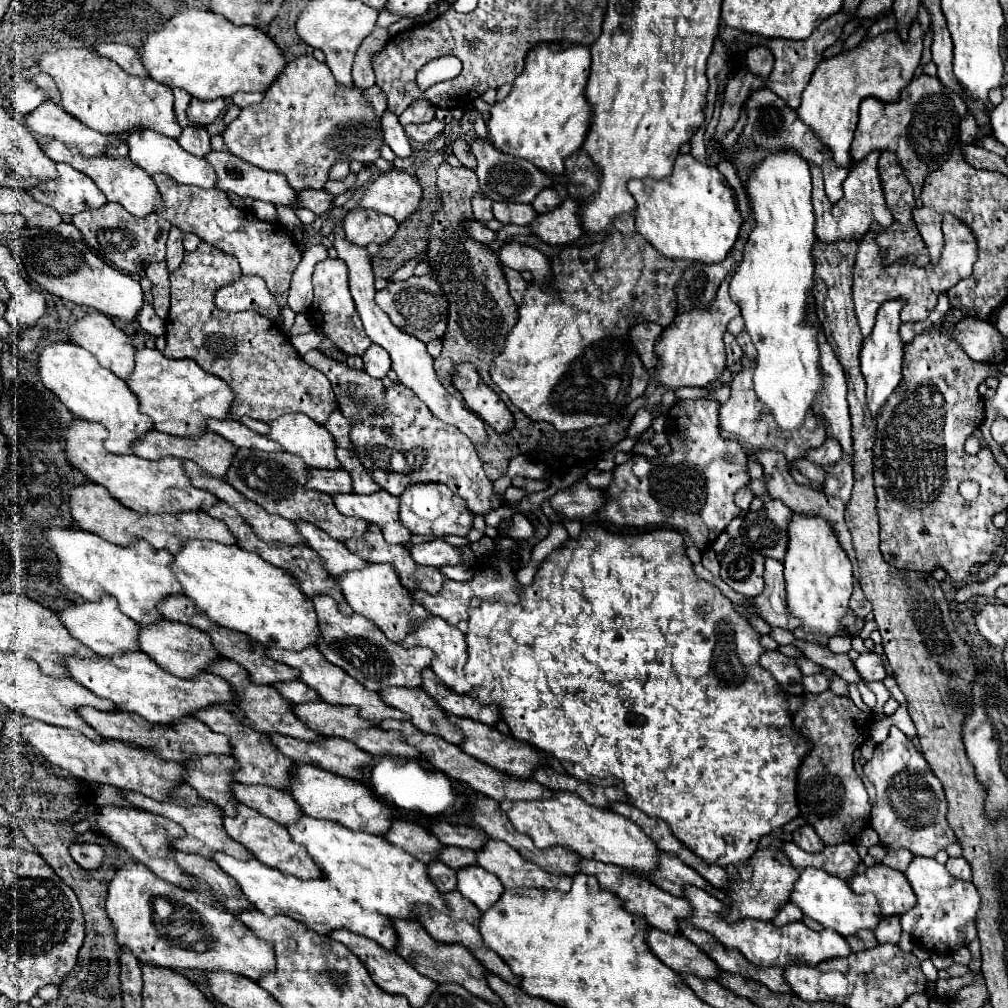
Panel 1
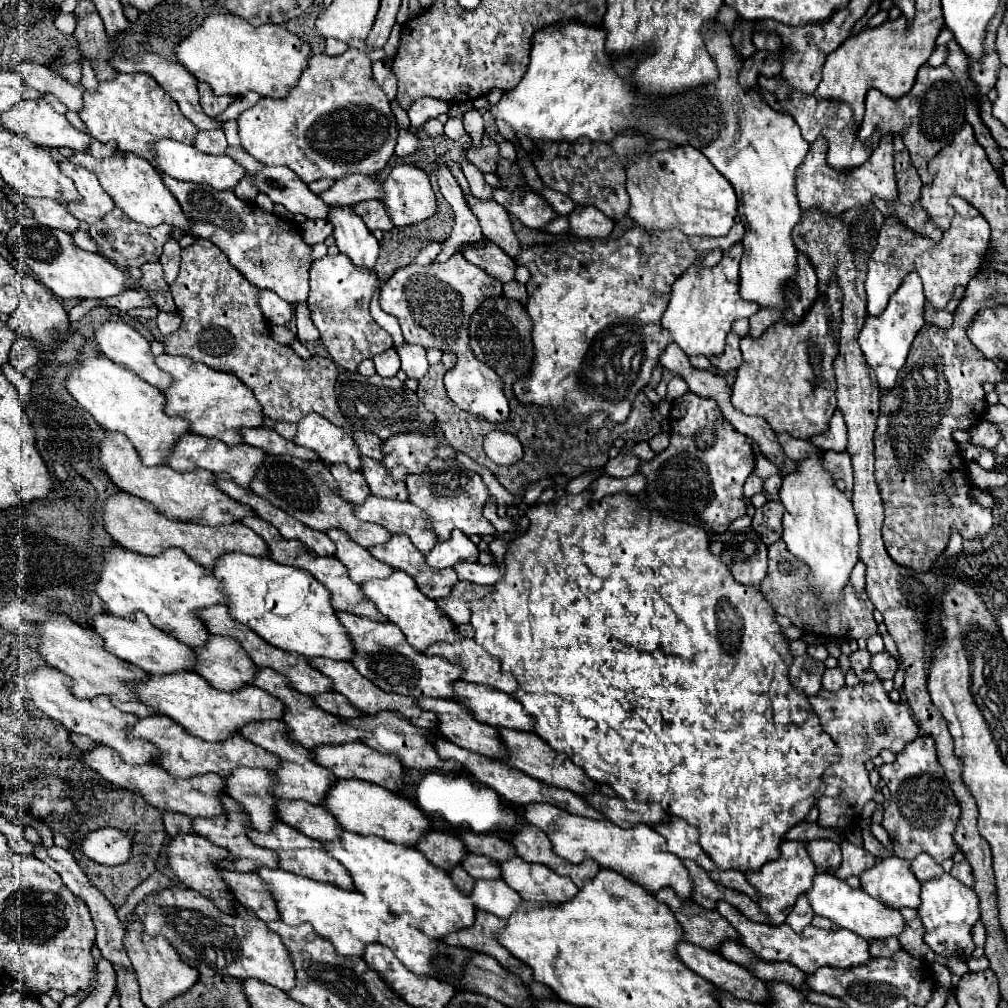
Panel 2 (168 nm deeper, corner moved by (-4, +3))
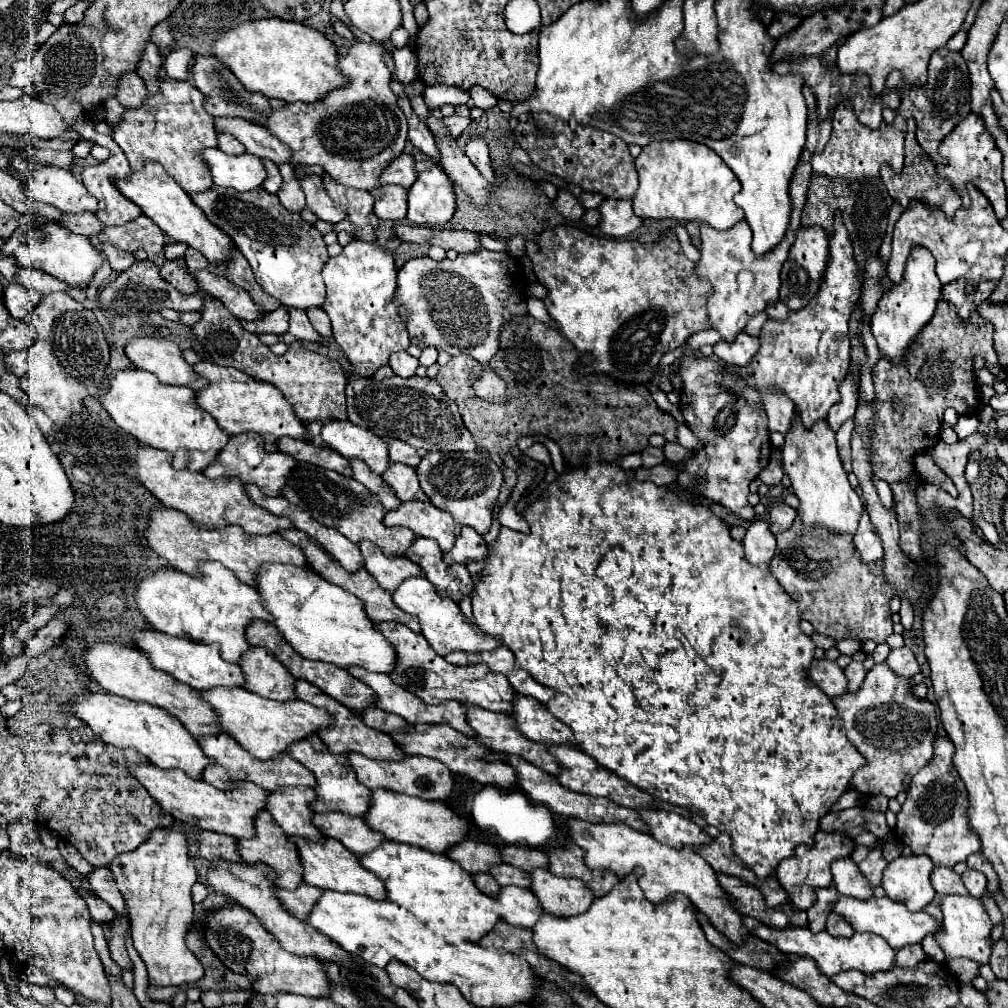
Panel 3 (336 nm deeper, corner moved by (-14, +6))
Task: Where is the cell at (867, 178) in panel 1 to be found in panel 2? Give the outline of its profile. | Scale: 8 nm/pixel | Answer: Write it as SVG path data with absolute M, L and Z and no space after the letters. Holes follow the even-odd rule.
M892 134L882 136L878 148L870 154L870 158L848 172L840 172L830 168L826 161L828 145L825 139L820 136L814 144L810 144L810 150L806 154L806 160L802 162L798 170L798 200L802 208L822 208L832 214L840 214L852 206L860 206L870 202L872 198L882 198L882 200L896 200L898 190L896 190L896 178L894 178L894 146L892 146Z

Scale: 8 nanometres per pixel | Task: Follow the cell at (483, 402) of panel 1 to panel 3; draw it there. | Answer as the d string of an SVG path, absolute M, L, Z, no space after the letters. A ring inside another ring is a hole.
M480 251L472 255L458 255L454 261L434 261L430 257L410 259L398 271L398 287L396 287L396 303L400 307L400 315L406 321L410 341L421 348L435 347L438 351L445 351L451 356L457 353L472 355L480 365L482 373L472 385L476 395L490 403L504 403L506 401L506 383L500 379L494 369L490 367L492 355L498 351L498 331L502 323L506 323L512 315L526 315L526 299L524 299L524 277L518 261L512 259L508 253L494 253L494 251Z

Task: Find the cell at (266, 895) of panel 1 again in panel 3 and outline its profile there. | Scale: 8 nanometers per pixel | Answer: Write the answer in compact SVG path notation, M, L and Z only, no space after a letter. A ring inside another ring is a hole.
M326 889L326 891L322 891L322 897L316 901L312 911L304 919L304 923L308 927L320 931L322 935L332 939L334 943L338 943L348 953L362 957L370 965L386 967L390 959L398 959L398 961L414 967L428 981L452 983L476 1007L492 1007L492 1005L506 1007L506 1005L516 1005L516 1003L530 1003L534 999L534 995L536 995L536 985L538 985L536 979L534 979L536 975L530 969L530 965L524 963L524 959L520 955L512 955L508 951L500 951L500 949L494 949L494 947L484 949L478 943L470 943L470 941L462 941L460 945L444 943L420 919L416 919L412 913L408 913L398 903L392 903L388 899L386 901L376 901L376 899L370 899L366 895L338 893L338 891L328 891Z

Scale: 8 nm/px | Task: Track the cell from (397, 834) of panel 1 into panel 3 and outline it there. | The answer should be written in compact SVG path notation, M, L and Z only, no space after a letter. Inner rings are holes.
M470 839L456 843L452 849L446 851L446 857L460 863L462 869L466 869L470 875L478 871L488 871L490 865L502 861L494 845L488 845L482 841L470 841Z

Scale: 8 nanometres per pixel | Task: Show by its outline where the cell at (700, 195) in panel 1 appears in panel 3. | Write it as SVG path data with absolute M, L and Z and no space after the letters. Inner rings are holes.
M654 141L636 159L640 187L634 195L634 213L644 219L704 221L724 231L744 219L744 211L732 201L740 181L726 163L706 145L694 141Z

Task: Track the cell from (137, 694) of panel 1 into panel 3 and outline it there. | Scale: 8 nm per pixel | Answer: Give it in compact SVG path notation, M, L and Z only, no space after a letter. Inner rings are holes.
M212 687L208 691L200 691L200 699L202 697L206 699L206 703L214 707L220 729L258 759L278 757L286 751L286 747L292 741L308 737L316 733L320 727L326 727L330 723L330 715L326 713L326 709L314 707L300 699L292 699L292 701L264 699L260 695L246 691L244 687L238 687L238 689L236 687Z

